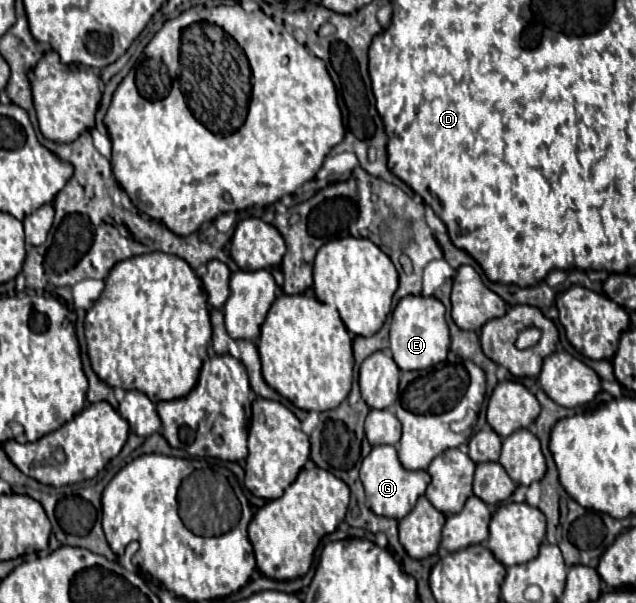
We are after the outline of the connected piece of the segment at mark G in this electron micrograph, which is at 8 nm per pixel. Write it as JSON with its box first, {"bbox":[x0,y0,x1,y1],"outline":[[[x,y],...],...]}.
{"bbox":[359,446,431,520],"outline":[[[373,446],[371,454],[363,460],[359,474],[361,474],[361,482],[365,486],[369,508],[377,516],[387,516],[387,518],[395,518],[395,520],[401,520],[405,514],[409,514],[409,510],[413,510],[417,498],[425,494],[425,488],[431,482],[429,474],[423,470],[417,470],[417,472],[405,470],[401,466],[401,462],[397,458],[397,450],[393,446]]]}

